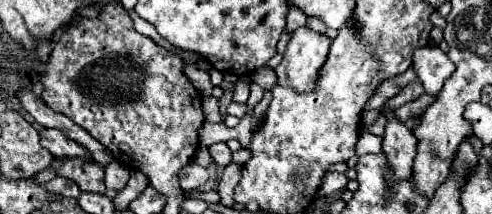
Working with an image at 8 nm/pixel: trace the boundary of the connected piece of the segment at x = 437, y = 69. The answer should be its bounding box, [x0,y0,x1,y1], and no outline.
[413,45,455,95]

